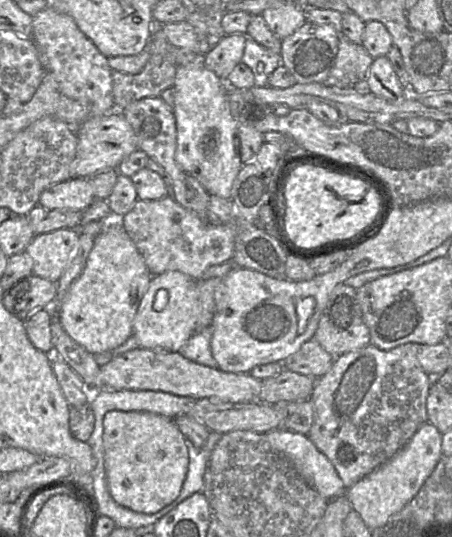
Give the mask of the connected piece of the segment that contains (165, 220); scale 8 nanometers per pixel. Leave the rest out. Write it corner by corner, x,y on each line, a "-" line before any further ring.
172,196
160,200
138,199
119,222
142,255
152,276
180,271
199,280
209,267
231,262
234,255
232,224
209,223
181,206

